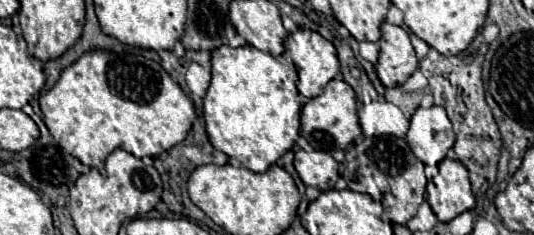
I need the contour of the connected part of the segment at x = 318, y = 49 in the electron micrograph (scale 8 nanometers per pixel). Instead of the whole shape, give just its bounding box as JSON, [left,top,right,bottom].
[285,28,339,98]

